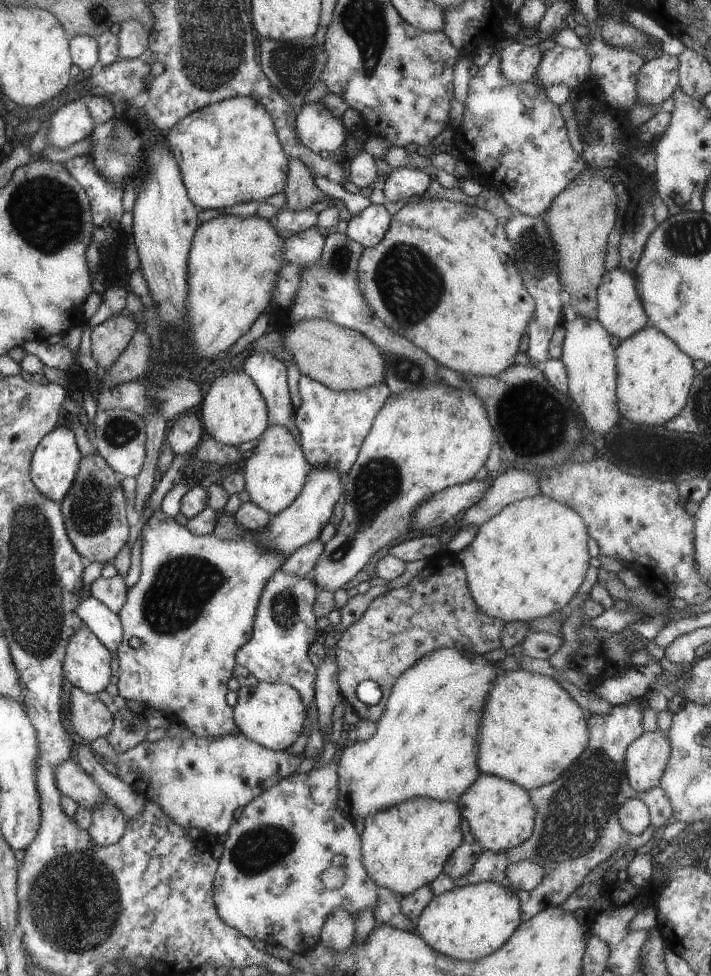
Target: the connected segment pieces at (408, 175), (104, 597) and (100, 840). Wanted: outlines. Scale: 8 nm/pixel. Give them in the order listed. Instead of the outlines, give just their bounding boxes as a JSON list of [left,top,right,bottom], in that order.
[[382,168,432,201],[88,575,127,614],[86,802,127,847]]

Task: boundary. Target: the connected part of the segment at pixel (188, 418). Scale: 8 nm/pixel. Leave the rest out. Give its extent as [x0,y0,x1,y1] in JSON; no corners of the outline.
[164,412,203,455]

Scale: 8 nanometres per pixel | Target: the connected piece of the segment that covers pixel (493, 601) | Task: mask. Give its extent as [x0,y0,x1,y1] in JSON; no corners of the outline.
[455,494,588,623]

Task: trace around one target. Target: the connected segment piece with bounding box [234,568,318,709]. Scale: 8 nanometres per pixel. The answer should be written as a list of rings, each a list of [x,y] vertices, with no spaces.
[[[280,568],[275,569],[260,592],[251,636],[234,656],[235,662],[247,668],[258,681],[281,683],[294,688],[306,709],[314,697],[316,668],[307,657],[307,649],[318,631],[315,629],[316,616],[312,609],[316,592],[312,580],[288,575]]]

